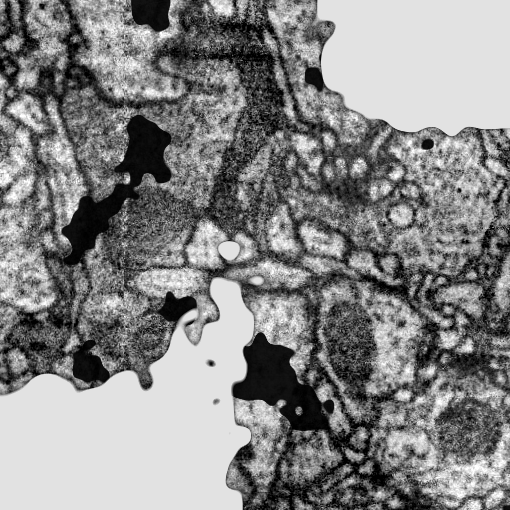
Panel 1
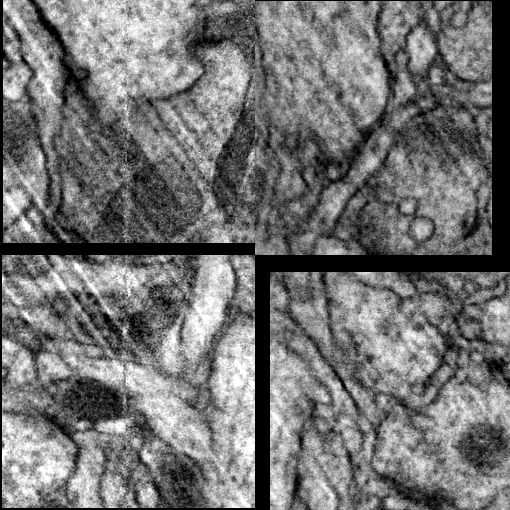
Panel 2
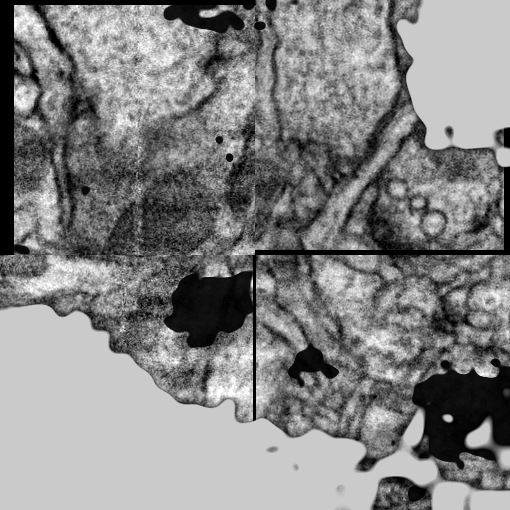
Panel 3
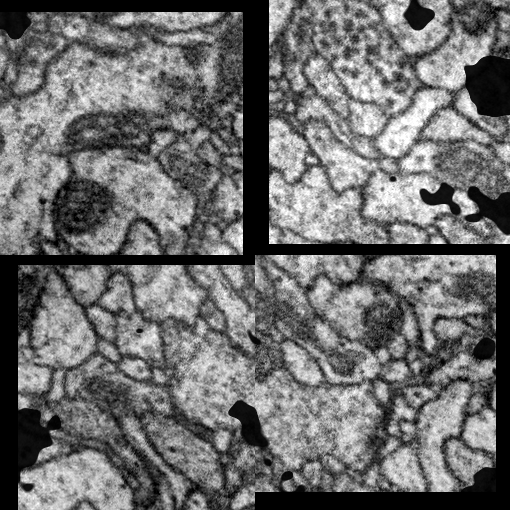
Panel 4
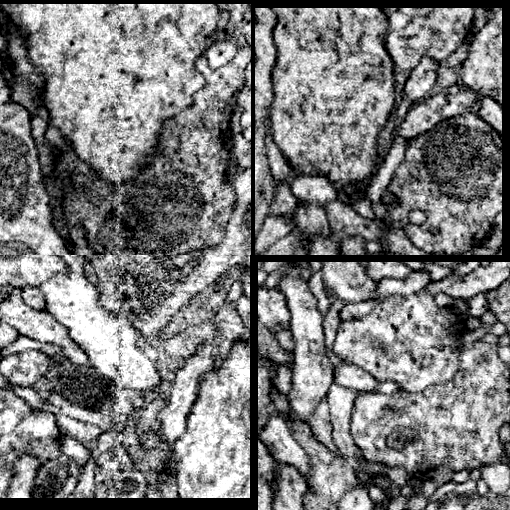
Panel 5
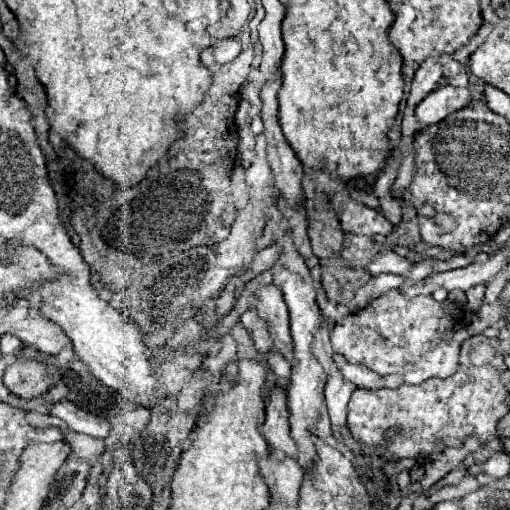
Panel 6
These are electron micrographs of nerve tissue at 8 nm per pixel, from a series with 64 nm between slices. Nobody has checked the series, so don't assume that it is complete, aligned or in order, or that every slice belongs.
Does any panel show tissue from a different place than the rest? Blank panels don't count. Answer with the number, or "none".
4

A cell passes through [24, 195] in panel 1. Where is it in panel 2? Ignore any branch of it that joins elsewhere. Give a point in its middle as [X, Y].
[14, 202]

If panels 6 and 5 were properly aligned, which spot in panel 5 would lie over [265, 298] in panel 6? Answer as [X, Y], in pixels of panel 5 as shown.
[267, 304]

